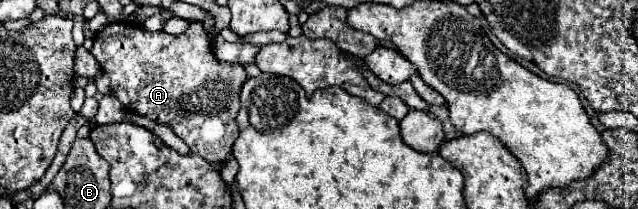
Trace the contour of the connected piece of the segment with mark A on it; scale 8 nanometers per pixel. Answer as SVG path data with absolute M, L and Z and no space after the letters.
M112 22L94 36L92 54L98 60L102 72L110 76L110 90L126 110L146 116L158 124L168 124L174 134L180 136L190 146L190 150L202 156L206 162L226 160L234 140L238 138L234 116L240 108L238 92L248 74L242 64L216 60L212 54L212 42L204 32L202 22L192 22L190 28L178 36L170 36L166 32L150 32L142 26Z

